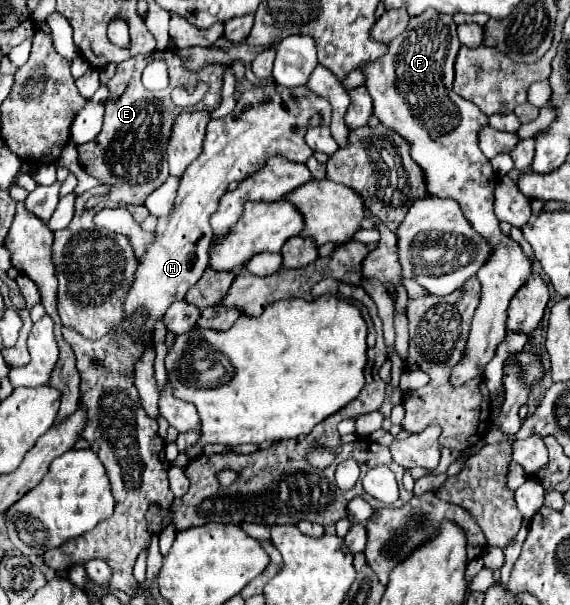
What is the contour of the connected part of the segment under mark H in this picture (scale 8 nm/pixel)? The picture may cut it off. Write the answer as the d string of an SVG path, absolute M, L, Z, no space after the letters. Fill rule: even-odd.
M261 82L261 84L251 86L249 90L245 90L237 98L237 106L231 114L227 114L225 118L219 118L219 120L211 120L207 124L203 152L201 152L199 160L193 160L189 164L189 168L183 172L171 212L157 220L155 240L147 244L145 254L139 258L135 280L133 280L133 284L131 284L127 296L125 296L123 318L121 318L119 324L115 324L111 328L111 332L127 334L131 340L145 346L145 340L153 336L155 324L163 318L167 308L175 300L183 300L187 290L195 282L199 282L199 278L207 270L207 252L209 252L209 244L211 244L211 238L213 238L209 218L217 210L219 198L223 196L223 192L227 192L227 186L235 180L247 178L247 174L251 174L251 172L255 172L257 168L263 166L263 160L267 160L269 156L275 156L275 154L285 156L291 162L305 162L309 156L313 156L313 150L305 144L305 132L313 126L329 126L329 124L331 124L331 104L329 104L327 98L317 96L307 86L287 88L287 86L281 86L277 82ZM139 314L143 316L143 322L131 324L131 320Z

